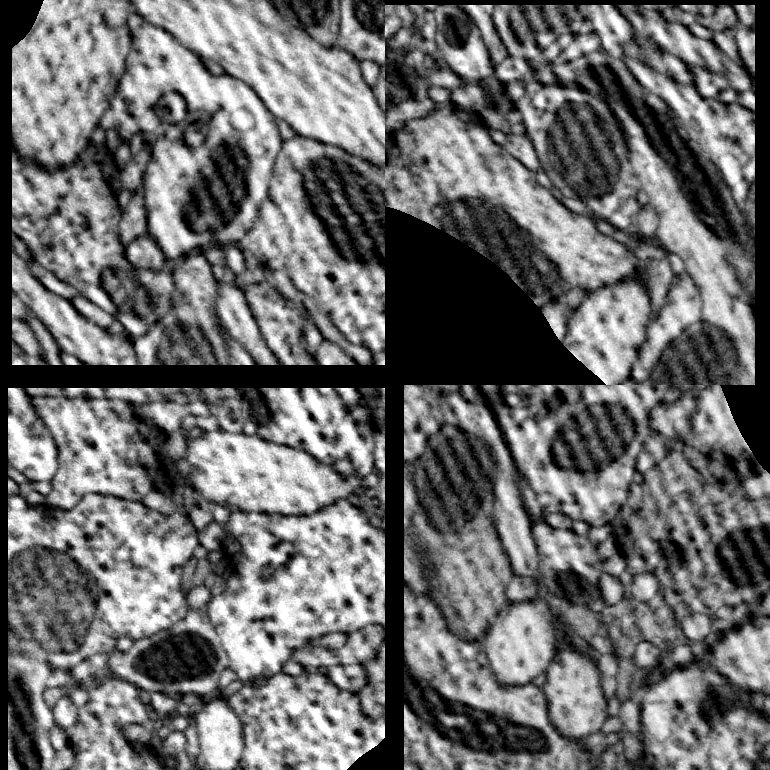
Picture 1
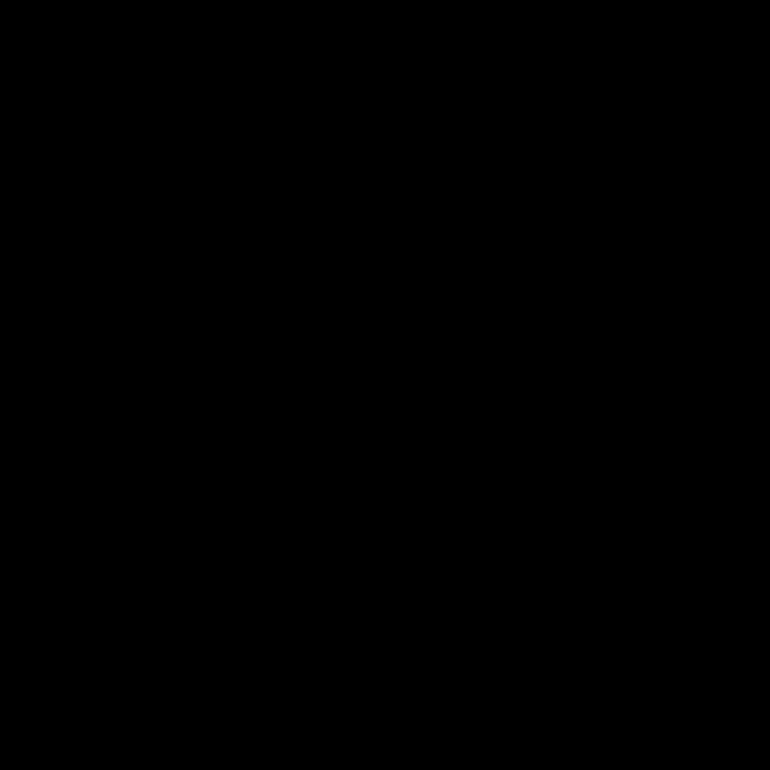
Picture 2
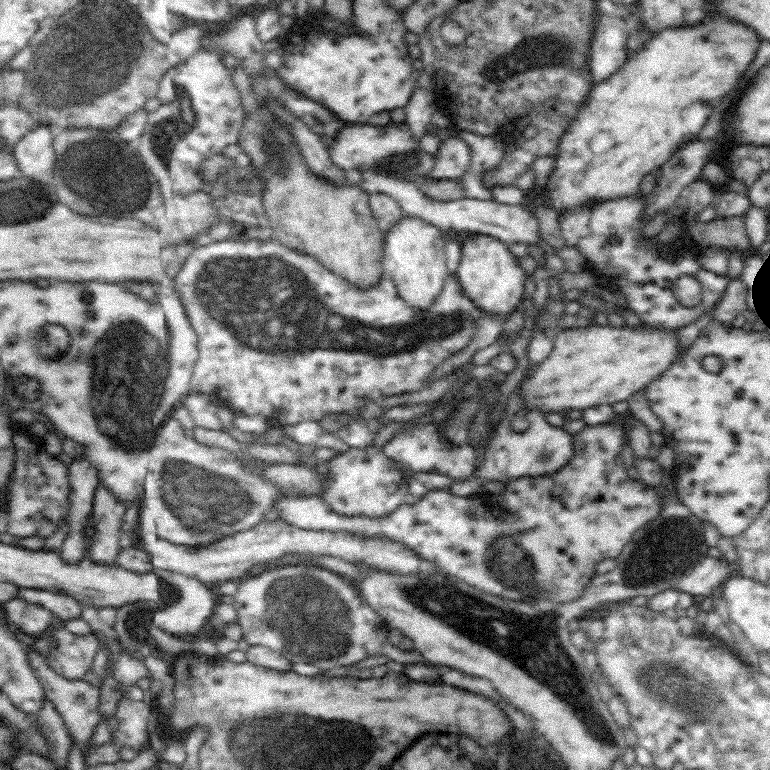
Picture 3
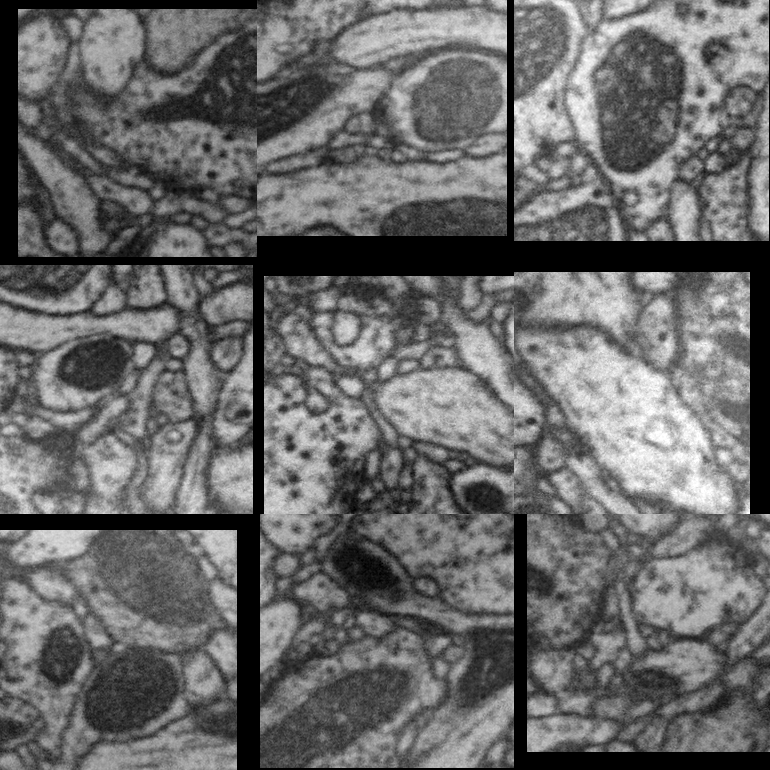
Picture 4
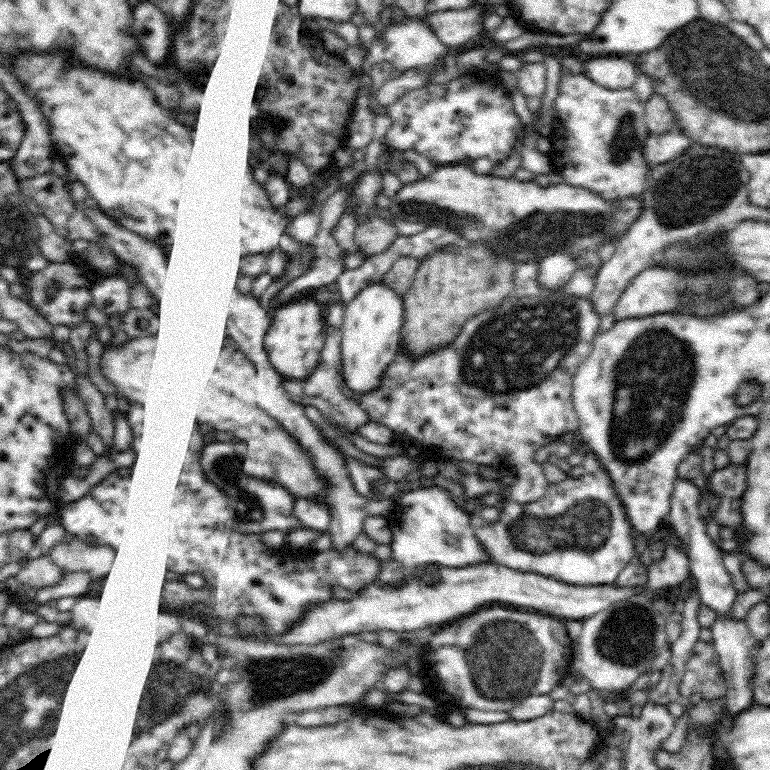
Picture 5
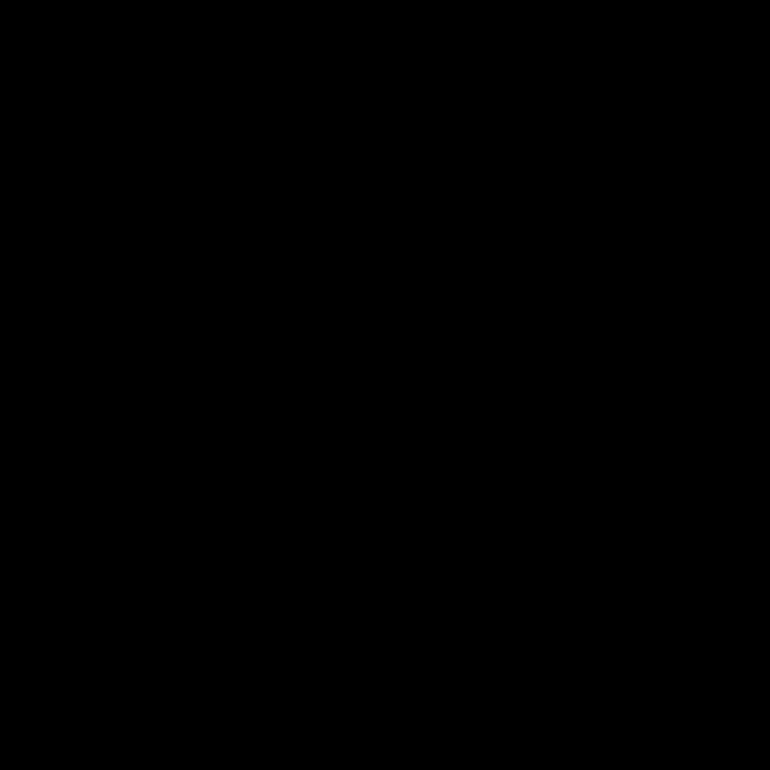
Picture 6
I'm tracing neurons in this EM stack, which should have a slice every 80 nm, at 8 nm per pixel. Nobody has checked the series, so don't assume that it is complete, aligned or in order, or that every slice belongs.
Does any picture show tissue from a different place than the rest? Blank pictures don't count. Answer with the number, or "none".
none

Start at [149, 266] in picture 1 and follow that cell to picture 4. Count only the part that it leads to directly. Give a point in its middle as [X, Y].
[147, 291]

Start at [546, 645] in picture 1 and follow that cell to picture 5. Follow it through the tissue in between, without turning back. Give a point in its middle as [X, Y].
[372, 322]

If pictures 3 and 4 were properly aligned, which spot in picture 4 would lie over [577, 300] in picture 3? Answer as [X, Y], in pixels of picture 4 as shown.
[455, 336]

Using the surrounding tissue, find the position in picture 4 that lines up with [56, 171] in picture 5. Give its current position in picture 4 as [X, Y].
[579, 463]

